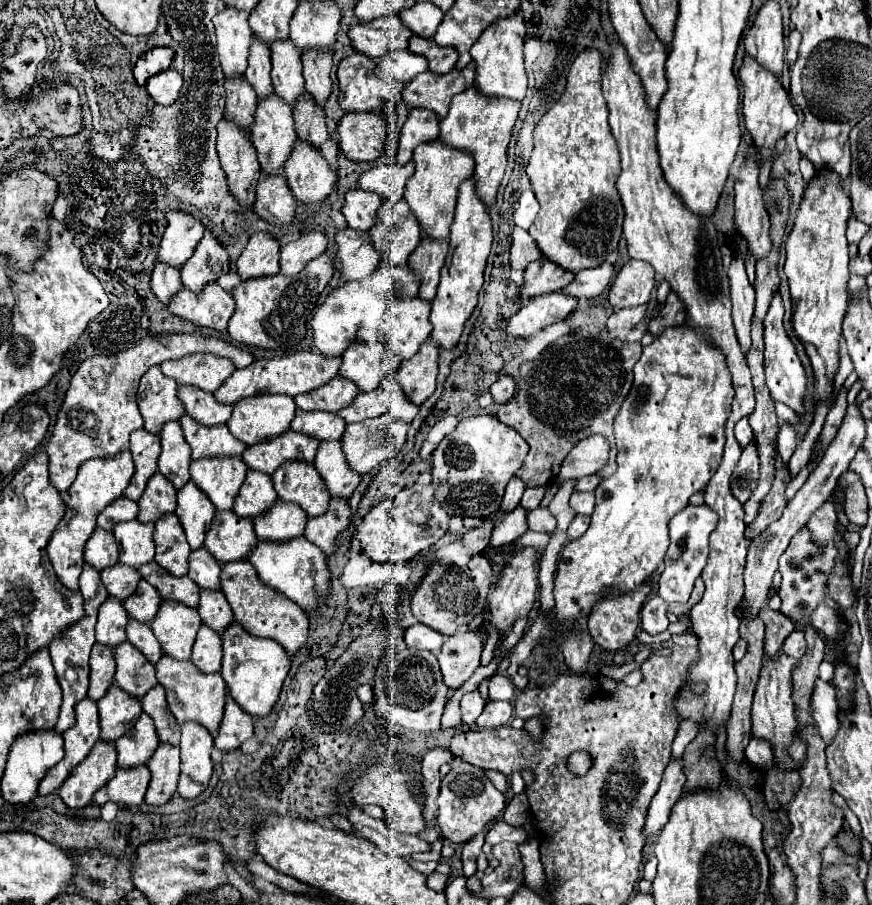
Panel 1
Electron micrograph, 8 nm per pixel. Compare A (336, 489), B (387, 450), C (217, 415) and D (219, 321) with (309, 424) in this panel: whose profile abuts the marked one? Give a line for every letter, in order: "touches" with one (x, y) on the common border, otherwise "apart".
A: touches (330, 441)
B: touches (343, 432)
C: apart
D: apart

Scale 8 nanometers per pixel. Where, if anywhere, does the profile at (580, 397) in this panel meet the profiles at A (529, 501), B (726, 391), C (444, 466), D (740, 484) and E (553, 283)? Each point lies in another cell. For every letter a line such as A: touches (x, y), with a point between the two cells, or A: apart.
A: touches (537, 485)
B: touches (626, 396)
C: touches (521, 436)
D: apart
E: apart

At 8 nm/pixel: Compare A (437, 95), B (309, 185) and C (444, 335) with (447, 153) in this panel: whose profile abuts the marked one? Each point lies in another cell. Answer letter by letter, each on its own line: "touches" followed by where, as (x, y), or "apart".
A: apart
B: apart
C: touches (455, 205)

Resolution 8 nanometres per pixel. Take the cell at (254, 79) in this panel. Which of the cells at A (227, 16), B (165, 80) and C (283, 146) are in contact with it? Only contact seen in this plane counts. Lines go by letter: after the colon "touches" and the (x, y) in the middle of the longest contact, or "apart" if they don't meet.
A: touches (248, 56)
B: apart
C: touches (265, 99)

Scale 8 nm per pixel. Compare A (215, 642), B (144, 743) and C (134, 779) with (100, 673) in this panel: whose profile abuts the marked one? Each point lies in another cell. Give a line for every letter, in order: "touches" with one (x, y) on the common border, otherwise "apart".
A: apart
B: apart
C: apart

